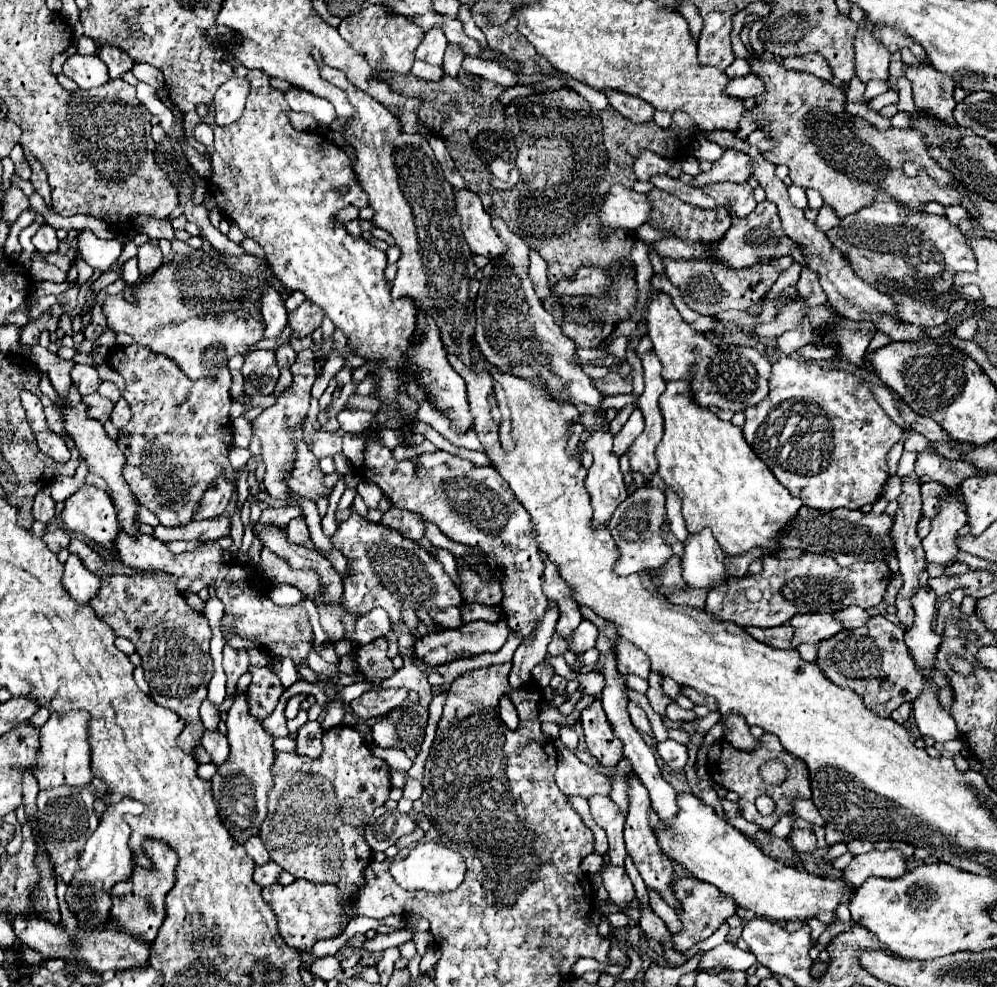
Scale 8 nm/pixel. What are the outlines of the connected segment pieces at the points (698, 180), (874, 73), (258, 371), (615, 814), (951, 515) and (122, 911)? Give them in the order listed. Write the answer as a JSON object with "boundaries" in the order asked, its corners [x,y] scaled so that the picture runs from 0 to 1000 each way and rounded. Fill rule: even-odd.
{"boundaries":[[[[729,150],[725,158],[715,164],[711,174],[697,178],[697,188],[707,188],[711,184],[749,184],[755,174],[755,160],[743,152]]],[[[864,28],[858,34],[858,77],[870,85],[880,79],[892,83],[892,53],[876,39],[874,32],[866,32]]],[[[258,355],[254,359],[246,361],[246,369],[242,373],[246,383],[246,399],[272,399],[278,383],[280,383],[280,371],[278,363],[272,355]]],[[[591,809],[595,831],[609,843],[611,849],[611,871],[615,877],[625,877],[629,863],[625,855],[625,835],[627,829],[621,817],[613,809]]],[[[958,498],[946,509],[942,521],[934,527],[934,541],[926,547],[926,557],[930,561],[932,571],[958,571],[958,565],[962,561],[960,555],[960,539],[970,531],[970,521],[968,515],[962,511]]],[[[149,849],[143,855],[145,867],[151,871],[151,879],[143,879],[135,873],[133,886],[127,894],[119,894],[111,902],[112,918],[111,930],[119,932],[119,936],[129,942],[133,948],[139,948],[147,954],[153,954],[158,946],[159,938],[165,930],[165,906],[174,900],[176,896],[176,877],[178,877],[178,865],[172,861],[170,855]],[[149,914],[155,916],[155,924],[149,924]]]]}

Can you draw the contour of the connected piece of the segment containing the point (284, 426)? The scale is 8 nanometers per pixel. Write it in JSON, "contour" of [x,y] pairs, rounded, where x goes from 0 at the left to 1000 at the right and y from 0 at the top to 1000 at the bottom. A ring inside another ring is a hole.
{"contour":[[[302,355],[298,359],[296,369],[290,373],[292,379],[294,379],[292,393],[278,403],[278,409],[276,411],[268,413],[260,424],[254,426],[254,438],[262,446],[262,462],[264,462],[266,474],[268,474],[268,480],[266,480],[266,486],[264,486],[266,496],[270,498],[272,505],[284,507],[286,513],[292,513],[292,515],[302,515],[302,511],[294,505],[292,494],[286,490],[286,484],[290,482],[290,478],[294,474],[296,452],[298,452],[298,444],[290,436],[294,436],[296,432],[300,432],[306,426],[306,421],[308,421],[310,405],[312,405],[312,391],[314,391],[316,381],[318,381],[314,371],[316,371],[316,359],[312,355]]]}

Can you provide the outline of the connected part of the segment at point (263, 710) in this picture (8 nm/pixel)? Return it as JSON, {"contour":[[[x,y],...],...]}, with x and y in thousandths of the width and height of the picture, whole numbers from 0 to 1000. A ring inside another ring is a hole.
{"contour":[[[250,675],[250,683],[254,685],[248,697],[250,721],[256,727],[268,727],[276,719],[286,697],[272,675]]]}

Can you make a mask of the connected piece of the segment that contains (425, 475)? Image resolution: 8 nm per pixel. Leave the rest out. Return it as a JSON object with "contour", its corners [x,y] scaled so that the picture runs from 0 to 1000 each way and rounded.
{"contour":[[[317,436],[309,453],[318,464],[344,458],[344,462],[350,464],[354,478],[364,486],[376,488],[394,513],[422,519],[428,529],[438,531],[454,549],[478,553],[494,563],[498,573],[507,578],[507,604],[503,614],[513,638],[525,650],[535,644],[551,612],[545,602],[547,569],[541,563],[535,529],[529,517],[519,509],[515,496],[507,492],[507,486],[498,476],[494,476],[494,472],[476,472],[474,468],[454,460],[420,460],[398,468],[394,458],[374,440],[346,440],[342,444]]]}

